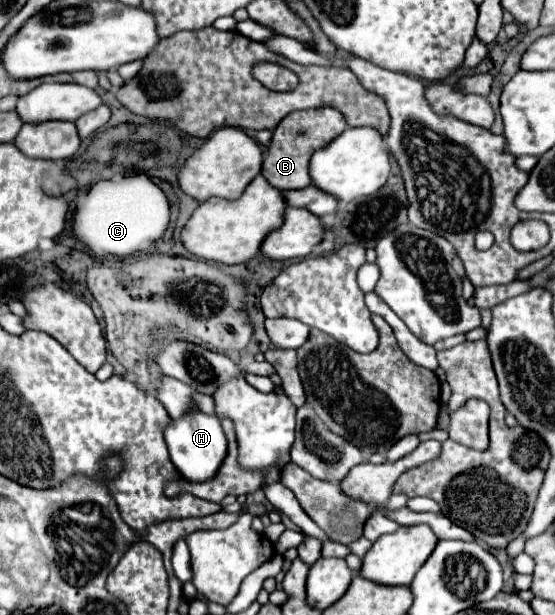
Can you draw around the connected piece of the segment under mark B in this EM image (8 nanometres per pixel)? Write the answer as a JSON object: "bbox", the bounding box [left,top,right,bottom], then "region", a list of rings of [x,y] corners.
{"bbox":[262,107,346,191],"region":[[[320,107],[320,109],[306,109],[306,111],[294,111],[288,117],[280,121],[280,125],[274,129],[272,141],[266,149],[264,163],[262,163],[262,175],[270,185],[274,185],[280,191],[286,189],[302,189],[310,185],[308,177],[308,159],[310,155],[328,145],[334,137],[338,137],[346,129],[346,121],[340,111],[332,107]]]}

